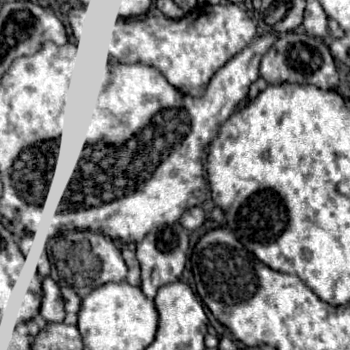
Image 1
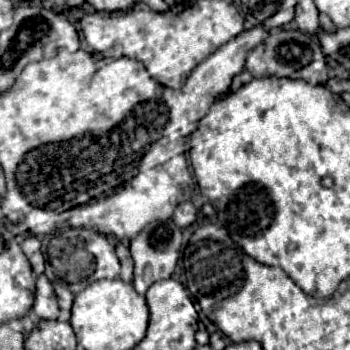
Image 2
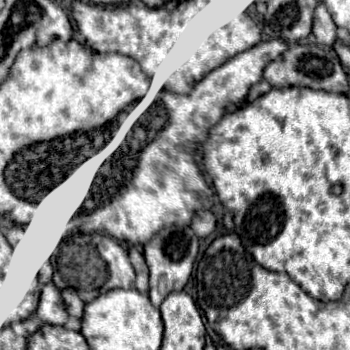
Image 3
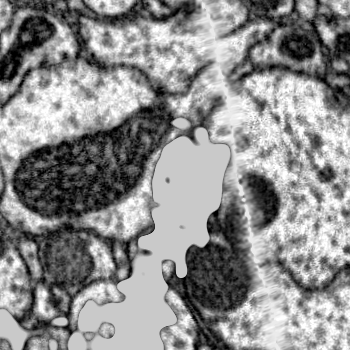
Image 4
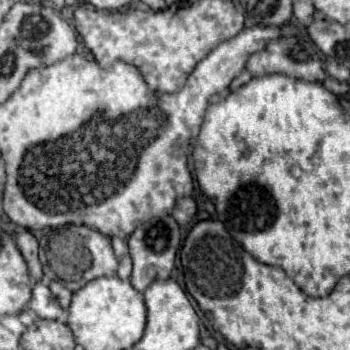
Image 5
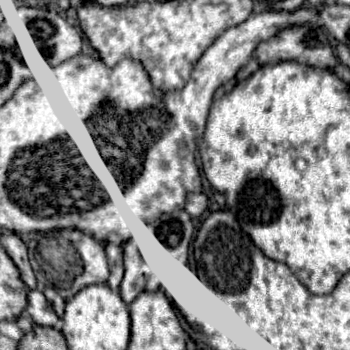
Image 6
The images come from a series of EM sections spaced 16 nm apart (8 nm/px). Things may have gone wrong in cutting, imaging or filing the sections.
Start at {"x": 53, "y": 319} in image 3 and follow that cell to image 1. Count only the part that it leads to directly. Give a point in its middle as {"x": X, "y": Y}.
{"x": 51, "y": 309}

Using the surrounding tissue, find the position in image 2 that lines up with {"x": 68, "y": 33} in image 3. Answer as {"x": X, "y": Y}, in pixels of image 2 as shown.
{"x": 75, "y": 45}

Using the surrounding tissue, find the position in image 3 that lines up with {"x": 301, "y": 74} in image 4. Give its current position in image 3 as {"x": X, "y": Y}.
{"x": 323, "y": 91}

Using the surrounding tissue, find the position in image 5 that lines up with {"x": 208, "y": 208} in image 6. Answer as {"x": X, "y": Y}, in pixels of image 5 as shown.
{"x": 196, "y": 215}

